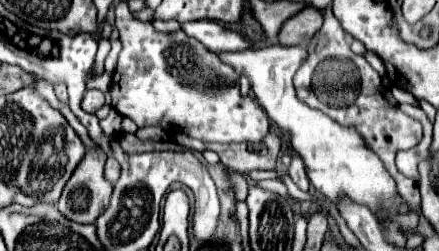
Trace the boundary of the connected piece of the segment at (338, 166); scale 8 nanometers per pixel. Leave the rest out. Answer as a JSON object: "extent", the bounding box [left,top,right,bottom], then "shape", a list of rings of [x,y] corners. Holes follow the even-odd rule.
{"extent":[219,45,405,217],"shape":[[[271,45],[259,51],[239,51],[239,53],[219,53],[219,55],[225,63],[233,65],[239,73],[241,71],[247,73],[251,81],[253,97],[267,111],[269,119],[273,119],[281,129],[289,133],[291,147],[305,161],[307,177],[317,191],[321,191],[333,203],[341,193],[345,193],[353,201],[367,205],[377,217],[383,217],[383,213],[405,211],[393,179],[385,171],[379,157],[373,155],[373,151],[365,149],[359,133],[355,129],[343,129],[325,113],[311,109],[297,99],[293,89],[293,77],[307,59],[307,47]],[[379,207],[383,207],[385,211],[379,211]]]}

